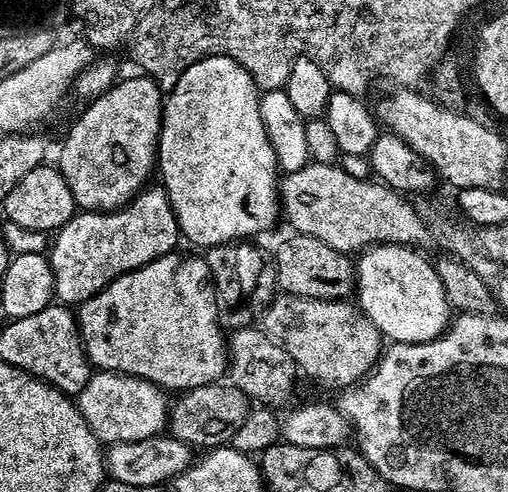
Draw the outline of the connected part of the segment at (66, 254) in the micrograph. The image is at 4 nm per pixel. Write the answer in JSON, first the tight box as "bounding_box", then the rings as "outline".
{"bounding_box":[47,186,179,305],"outline":[[[146,186],[125,207],[115,211],[81,211],[74,213],[52,236],[47,258],[53,270],[53,294],[62,304],[80,305],[95,297],[111,281],[128,271],[146,267],[151,261],[170,254],[179,240],[177,218],[164,186]]]}

